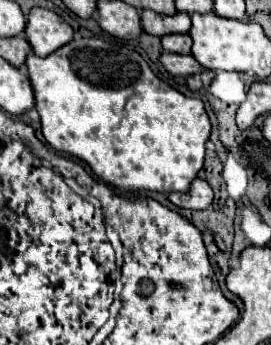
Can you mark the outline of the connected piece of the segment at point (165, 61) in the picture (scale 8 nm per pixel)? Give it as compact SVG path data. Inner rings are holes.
M160 53L160 63L164 65L164 69L172 75L192 75L192 73L200 73L204 71L200 67L200 63L196 63L196 59L192 55L178 55L178 53Z

